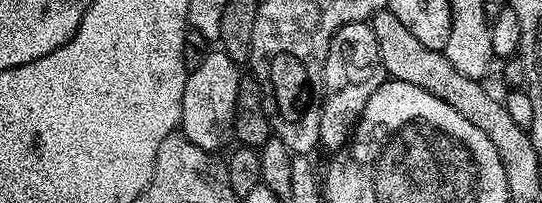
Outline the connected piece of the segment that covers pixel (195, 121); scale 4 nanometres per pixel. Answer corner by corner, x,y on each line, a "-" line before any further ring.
220,48
212,49
201,64
187,75
185,96
181,104
181,133
197,148
219,152
232,137
233,112
237,104
237,88
241,70

